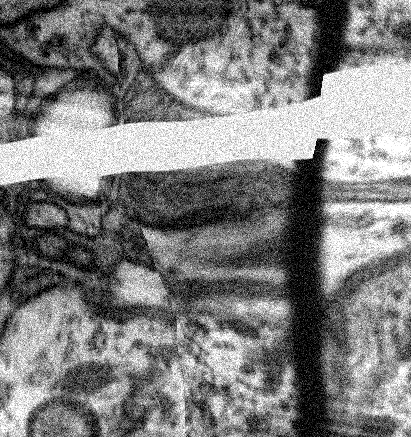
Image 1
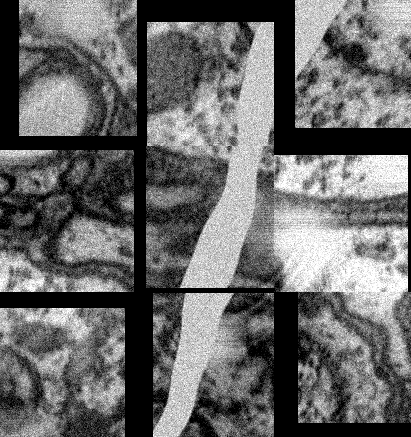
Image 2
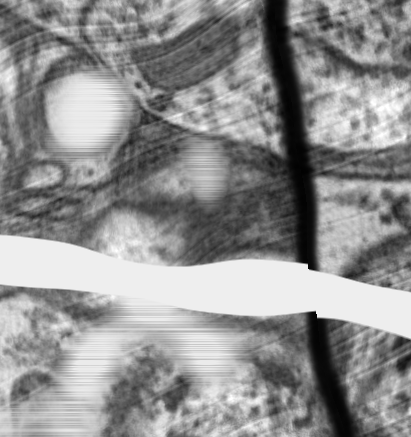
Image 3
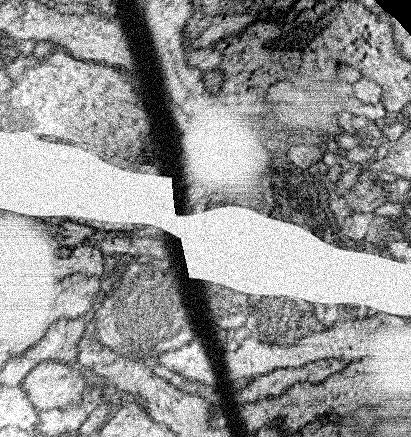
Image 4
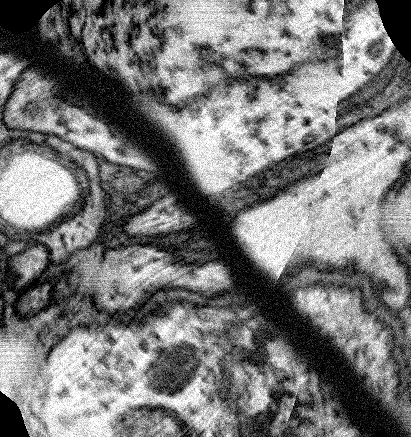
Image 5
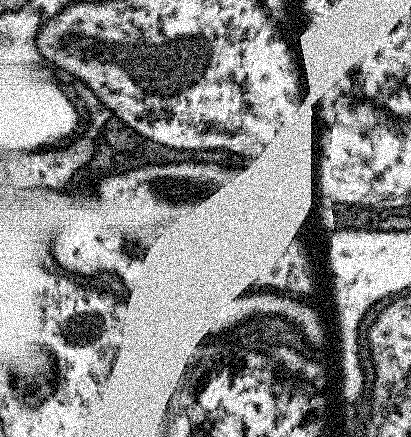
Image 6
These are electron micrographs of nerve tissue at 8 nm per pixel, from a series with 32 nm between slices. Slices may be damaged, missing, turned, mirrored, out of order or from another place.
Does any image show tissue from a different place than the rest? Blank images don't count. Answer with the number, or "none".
4

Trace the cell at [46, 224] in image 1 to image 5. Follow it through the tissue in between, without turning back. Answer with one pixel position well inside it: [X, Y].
[23, 269]

